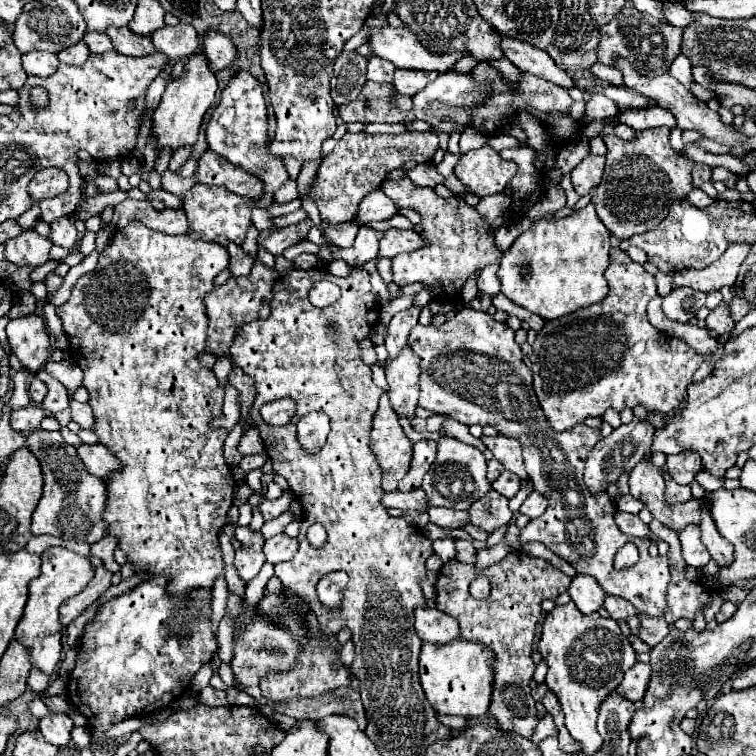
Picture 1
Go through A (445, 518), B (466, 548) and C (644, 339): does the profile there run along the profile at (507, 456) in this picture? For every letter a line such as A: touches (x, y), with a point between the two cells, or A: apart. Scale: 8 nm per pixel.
A: apart
B: apart
C: apart

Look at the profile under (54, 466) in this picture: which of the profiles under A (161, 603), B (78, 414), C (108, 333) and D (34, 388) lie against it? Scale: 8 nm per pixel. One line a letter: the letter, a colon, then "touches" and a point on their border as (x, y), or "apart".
A: apart
B: apart
C: touches (105, 505)
D: apart

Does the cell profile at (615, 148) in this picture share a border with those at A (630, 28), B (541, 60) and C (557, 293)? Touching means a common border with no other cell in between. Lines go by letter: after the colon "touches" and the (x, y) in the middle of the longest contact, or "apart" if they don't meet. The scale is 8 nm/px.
A: apart
B: apart
C: touches (600, 218)

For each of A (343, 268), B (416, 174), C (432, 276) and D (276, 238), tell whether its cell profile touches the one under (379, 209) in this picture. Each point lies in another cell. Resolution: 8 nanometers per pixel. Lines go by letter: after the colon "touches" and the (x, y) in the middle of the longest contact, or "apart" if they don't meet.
A: apart
B: apart
C: touches (390, 198)
D: apart

